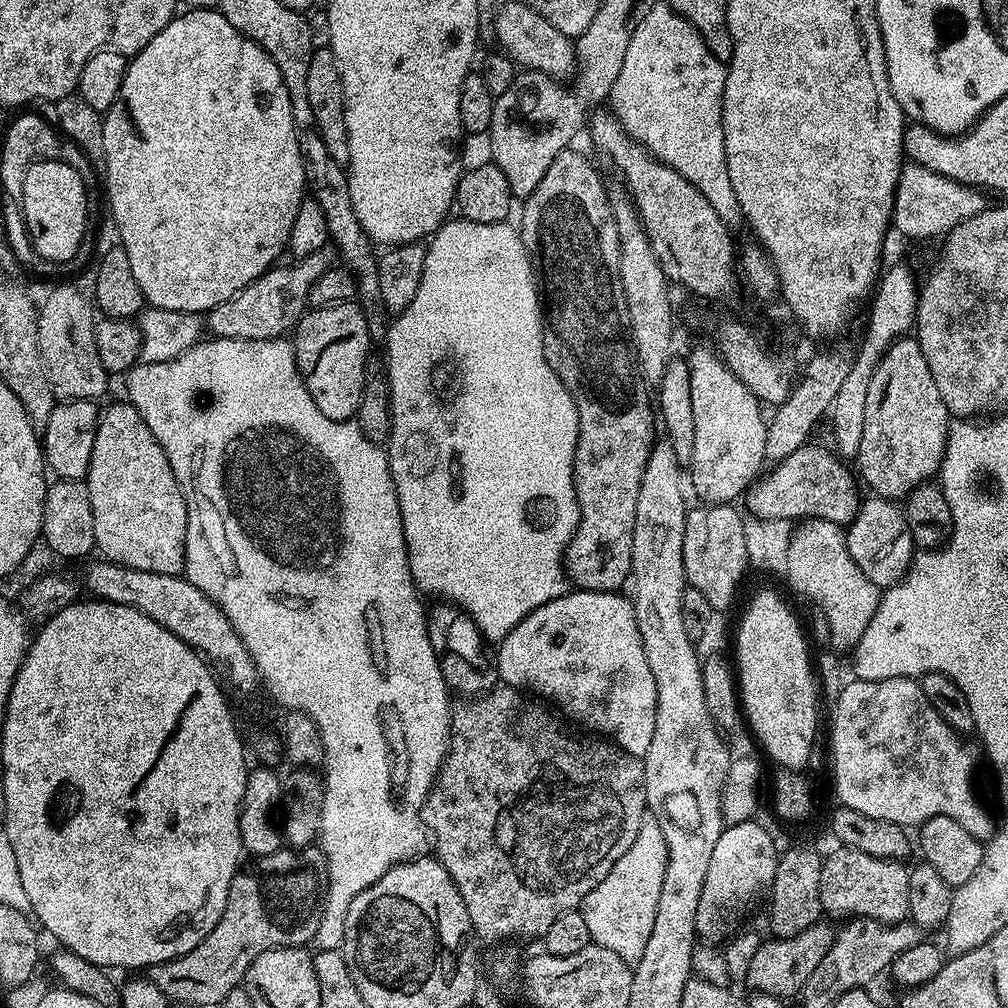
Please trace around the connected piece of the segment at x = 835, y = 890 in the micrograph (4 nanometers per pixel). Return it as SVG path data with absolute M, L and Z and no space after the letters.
M836 846L829 856L823 857L822 878L820 879L820 906L825 913L843 918L878 920L881 924L899 924L908 916L908 873L899 859L883 860L870 854L862 854L853 848Z

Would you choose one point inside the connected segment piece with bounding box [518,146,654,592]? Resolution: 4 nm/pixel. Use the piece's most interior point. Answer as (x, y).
(568, 228)

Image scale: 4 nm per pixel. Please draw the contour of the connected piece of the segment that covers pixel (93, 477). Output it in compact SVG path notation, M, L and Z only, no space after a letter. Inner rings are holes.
M133 404L105 407L96 423L94 450L86 477L90 510L94 510L94 538L103 559L134 570L179 576L184 570L188 511L170 462L142 422Z

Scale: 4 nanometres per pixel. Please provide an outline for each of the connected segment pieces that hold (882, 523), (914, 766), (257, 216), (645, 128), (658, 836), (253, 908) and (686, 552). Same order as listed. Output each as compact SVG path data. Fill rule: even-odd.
M870 496L845 529L848 552L858 568L882 590L895 585L908 571L916 547L903 511L891 500Z
M919 679L849 680L837 694L836 709L832 712L832 780L840 799L837 801L843 807L858 810L858 814L866 814L866 818L899 824L905 830L915 829L930 818L954 818L954 822L975 840L991 840L998 824L980 801L972 781L976 756L960 741L963 739L941 718L938 710L930 706L926 694L922 694Z
M215 7L192 8L187 11L181 11L173 16L166 27L158 30L158 34L154 34L154 38L150 38L150 42L146 42L146 46L141 52L129 59L128 69L122 78L120 99L116 100L114 106L110 106L107 112L103 113L102 150L104 151L104 158L102 168L104 168L104 184L108 187L108 204L112 207L112 220L116 223L117 234L120 235L118 244L119 247L126 250L126 258L130 258L130 270L134 270L134 278L142 290L145 301L151 307L162 310L182 310L183 312L206 314L214 306L234 298L247 284L254 282L262 273L273 267L281 259L281 257L279 258L280 255L285 255L290 238L290 226L294 226L294 218L298 218L298 206L306 199L306 181L304 178L304 155L300 152L300 137L292 117L290 94L286 90L286 82L282 82L282 74L278 70L278 66L274 66L274 58L270 58L270 54L266 54L266 50L262 50L262 46L258 46L253 40L246 38L238 30L234 30L234 26L230 26L230 22L226 22L224 15Z
M657 2L634 30L630 47L622 61L618 82L614 82L610 97L610 108L631 140L638 141L647 152L657 156L686 178L714 206L714 214L722 218L729 230L741 227L742 217L734 186L730 186L730 174L726 170L726 142L722 126L722 98L726 90L728 70L725 61L714 58L706 46L700 31L675 12L666 2Z
M650 814L642 818L642 826L638 826L638 838L610 866L610 874L586 894L582 905L582 911L586 918L586 927L590 929L592 943L602 946L606 950L614 950L618 958L622 958L629 966L635 966L642 958L642 950L646 950L646 942L650 942L650 930L654 930L654 914L658 906L658 894L662 894L662 878L666 874L666 862L668 861L668 851L666 850L666 838L662 838L662 826Z
M281 846L274 854L253 859L251 863L248 869L245 867L237 871L230 882L226 906L214 930L210 930L210 934L206 934L206 938L202 938L202 942L198 942L194 950L175 956L173 960L153 964L147 969L146 979L154 982L154 986L158 986L158 990L162 990L169 1001L223 1005L226 994L243 985L244 976L258 954L266 954L266 950L275 948L302 948L315 941L318 926L322 922L324 894L328 891L328 860L324 857L324 851L318 846L295 850Z
M705 505L691 507L686 520L686 533L683 535L683 570L685 581L705 595L713 611L720 612L732 602L738 586L748 570L748 558L744 535L744 516L737 513L733 505Z

